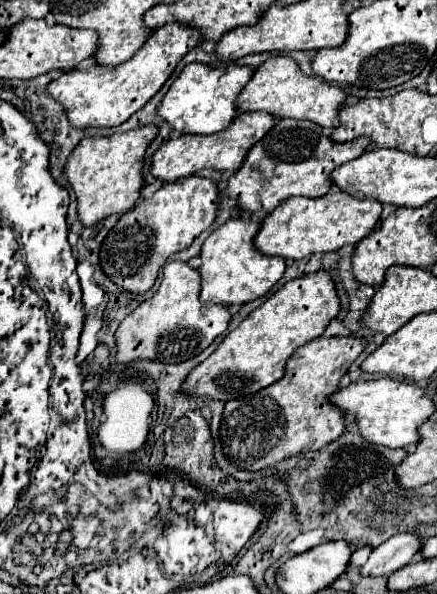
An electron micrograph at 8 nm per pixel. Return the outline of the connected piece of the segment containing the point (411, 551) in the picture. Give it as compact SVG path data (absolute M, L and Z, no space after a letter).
M398 533L370 553L370 559L360 569L362 577L390 575L396 569L412 563L420 551L420 541L412 533Z

